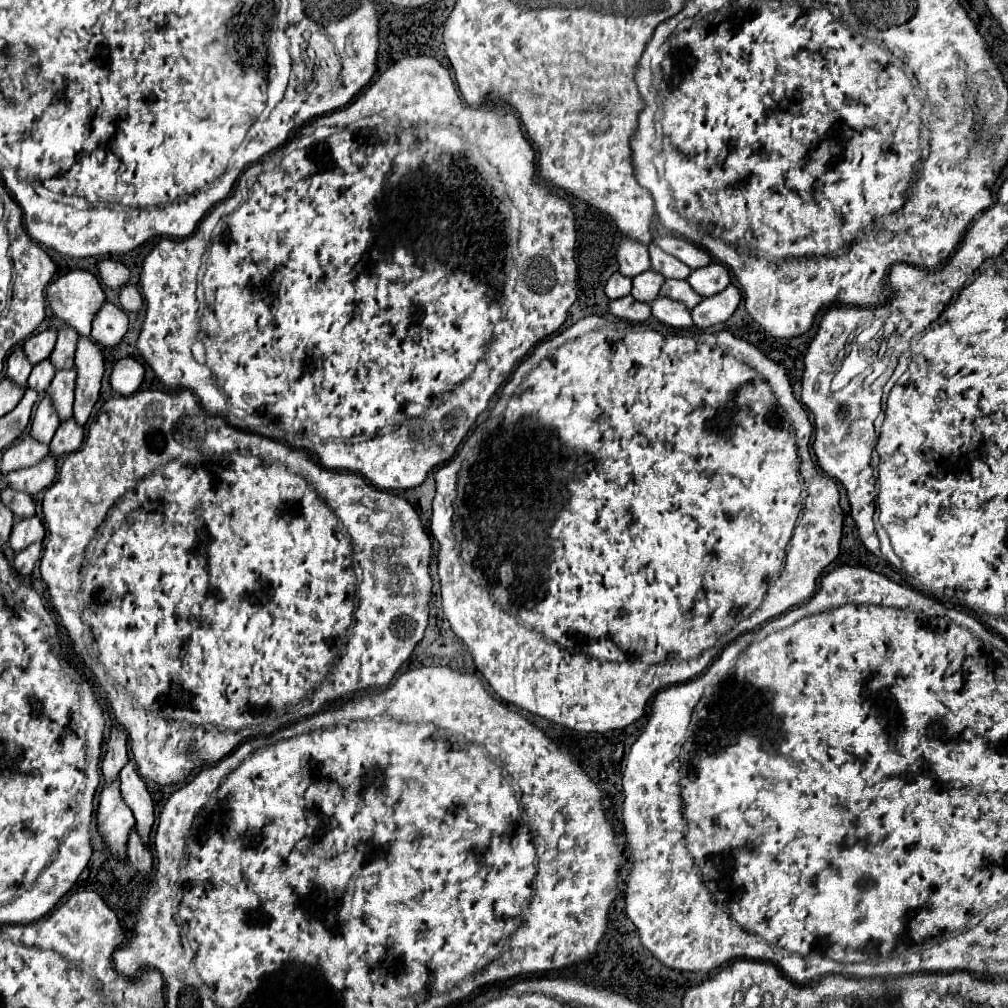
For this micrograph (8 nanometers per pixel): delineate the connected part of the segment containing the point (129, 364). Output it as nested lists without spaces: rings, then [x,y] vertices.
[[[128,356],[114,362],[110,374],[110,386],[114,392],[122,396],[134,394],[140,388],[142,380],[144,380],[144,366],[136,358]]]

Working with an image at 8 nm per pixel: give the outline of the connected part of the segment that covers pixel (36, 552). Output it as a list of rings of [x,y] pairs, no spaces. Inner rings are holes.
[[[34,542],[28,548],[24,548],[22,552],[18,552],[14,558],[14,568],[18,570],[18,574],[28,576],[34,568],[36,560],[40,558],[40,552],[42,552],[42,542]]]

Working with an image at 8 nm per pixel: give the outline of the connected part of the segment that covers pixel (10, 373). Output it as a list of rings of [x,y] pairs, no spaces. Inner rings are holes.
[[[14,348],[12,354],[6,360],[6,378],[14,380],[20,386],[26,386],[26,380],[30,376],[30,370],[32,370],[32,364],[26,358],[24,350],[22,348]]]

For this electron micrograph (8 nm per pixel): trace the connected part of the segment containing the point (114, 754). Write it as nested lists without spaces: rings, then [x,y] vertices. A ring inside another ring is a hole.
[[[112,726],[110,738],[106,742],[106,754],[102,760],[102,774],[104,780],[110,782],[118,778],[118,772],[128,762],[128,750],[126,750],[126,732],[120,726]]]

